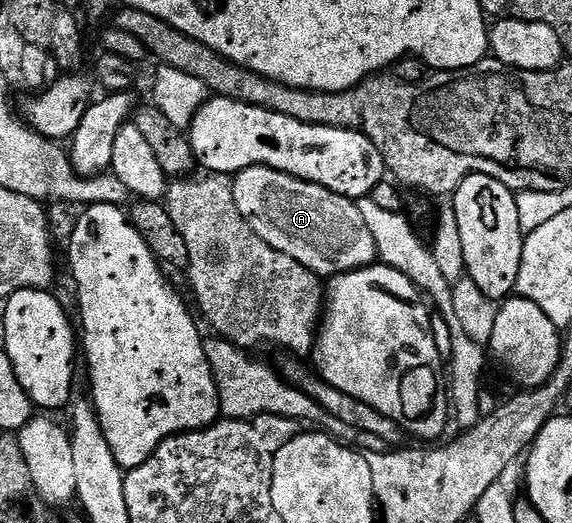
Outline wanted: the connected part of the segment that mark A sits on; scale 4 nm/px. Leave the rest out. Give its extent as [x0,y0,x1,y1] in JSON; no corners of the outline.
[233,166,378,278]

